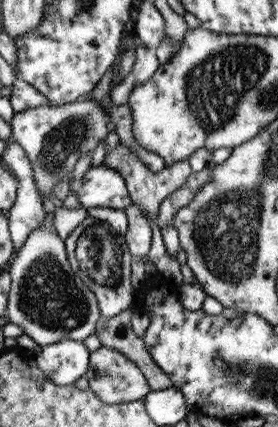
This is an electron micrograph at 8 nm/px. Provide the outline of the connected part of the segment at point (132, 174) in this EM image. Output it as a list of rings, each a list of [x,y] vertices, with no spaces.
[[[116,145],[114,150],[111,150],[110,154],[105,156],[102,164],[106,167],[110,167],[112,171],[118,173],[122,180],[125,181],[127,194],[131,199],[131,203],[136,203],[141,209],[141,212],[145,217],[148,217],[150,221],[155,222],[158,215],[158,206],[160,202],[172,191],[178,189],[188,179],[191,170],[186,160],[174,163],[173,165],[166,166],[162,171],[153,173],[148,170],[134,152],[130,152],[127,147]]]

